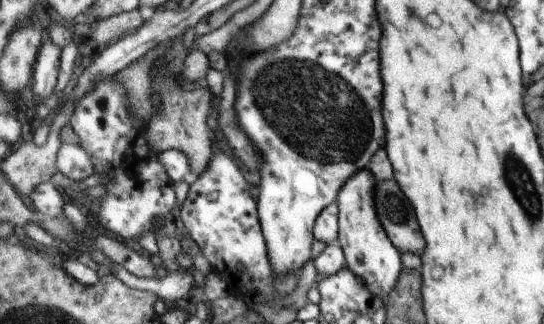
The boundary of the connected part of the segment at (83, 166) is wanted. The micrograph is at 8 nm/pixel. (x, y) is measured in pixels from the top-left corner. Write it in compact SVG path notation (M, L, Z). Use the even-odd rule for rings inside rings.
M62 143L57 159L59 171L74 181L94 175L96 164L93 157L82 147Z

